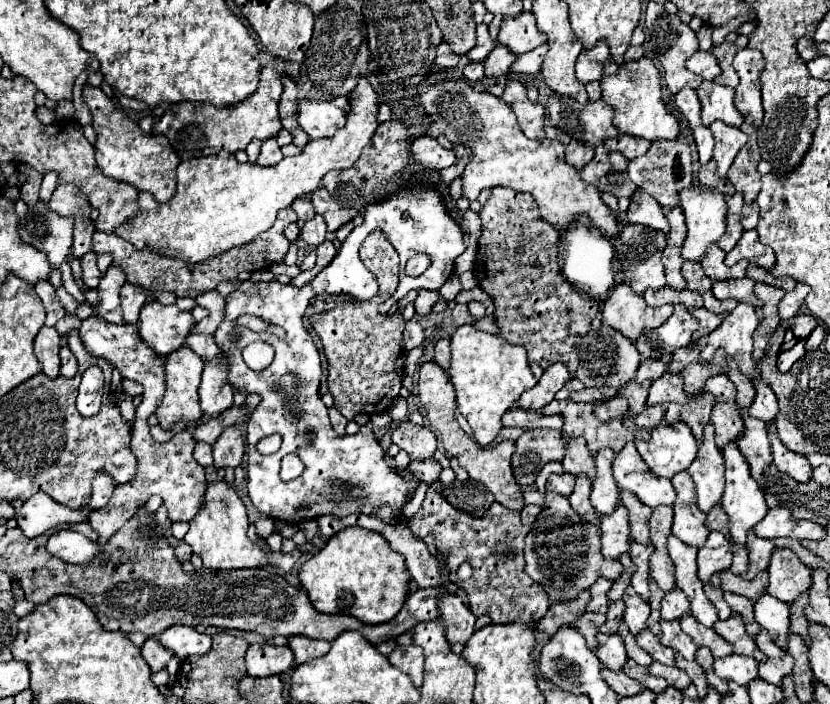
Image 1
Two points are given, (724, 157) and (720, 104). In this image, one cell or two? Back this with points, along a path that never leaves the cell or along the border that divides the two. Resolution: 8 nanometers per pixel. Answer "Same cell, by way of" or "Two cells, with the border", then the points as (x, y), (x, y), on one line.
Two cells, with the border (709, 126), (711, 123), (713, 123), (713, 121), (719, 120), (723, 123), (726, 123), (727, 125), (732, 125), (733, 127), (739, 128)

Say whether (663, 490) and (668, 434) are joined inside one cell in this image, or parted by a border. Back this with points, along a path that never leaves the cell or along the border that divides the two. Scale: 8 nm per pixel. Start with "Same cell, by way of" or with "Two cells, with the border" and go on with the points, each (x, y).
Two cells, with the border (634, 440), (635, 447), (643, 461), (645, 461), (646, 466), (649, 466), (649, 469), (655, 475), (671, 480)

